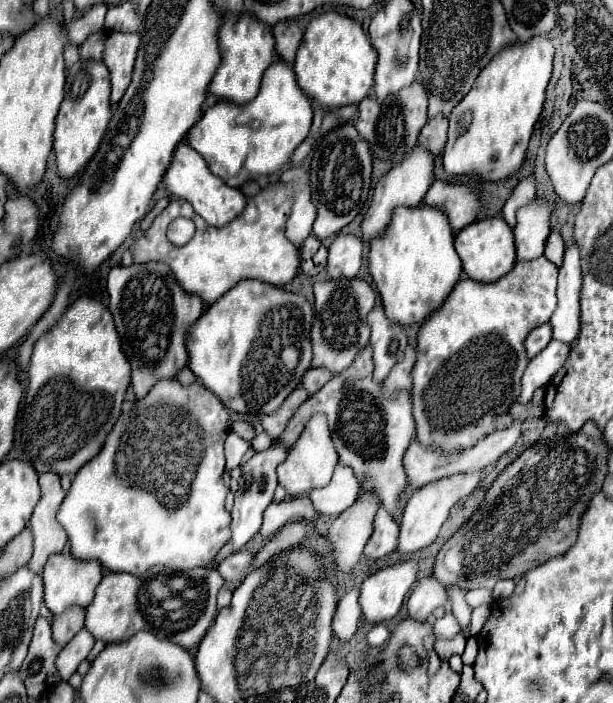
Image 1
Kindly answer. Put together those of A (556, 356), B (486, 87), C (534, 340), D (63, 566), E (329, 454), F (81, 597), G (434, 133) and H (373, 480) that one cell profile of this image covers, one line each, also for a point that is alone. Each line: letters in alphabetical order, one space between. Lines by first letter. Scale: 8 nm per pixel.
A
B
C
D F
E
G
H

